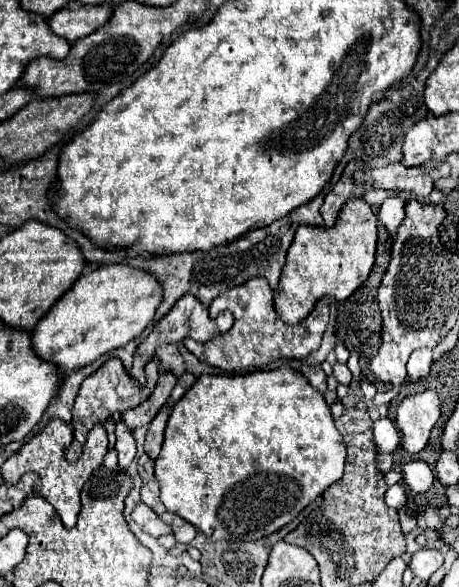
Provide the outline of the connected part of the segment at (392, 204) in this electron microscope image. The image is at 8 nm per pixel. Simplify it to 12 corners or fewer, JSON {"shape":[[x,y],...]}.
{"shape":[[387,197],[379,221],[395,235],[405,217],[405,199]]}

